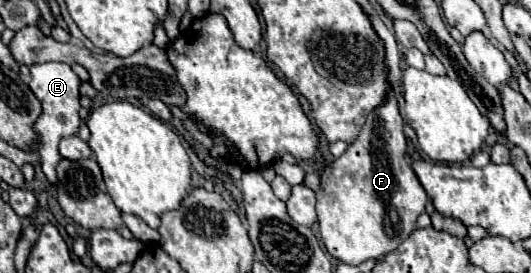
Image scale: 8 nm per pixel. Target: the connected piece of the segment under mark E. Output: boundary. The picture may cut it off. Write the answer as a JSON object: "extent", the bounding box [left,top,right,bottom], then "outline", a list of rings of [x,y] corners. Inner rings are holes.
{"extent":[29,61,81,185],"outline":[[[53,61],[43,63],[43,65],[33,65],[31,67],[31,77],[33,79],[29,81],[29,87],[43,105],[43,113],[35,123],[35,131],[39,133],[41,167],[43,167],[43,173],[49,179],[49,183],[57,185],[55,167],[61,161],[57,145],[63,137],[77,135],[77,129],[81,125],[81,119],[79,119],[79,107],[81,107],[81,103],[79,103],[79,99],[81,99],[79,85],[81,85],[81,79],[71,71],[71,67],[67,63],[53,63]]]}

